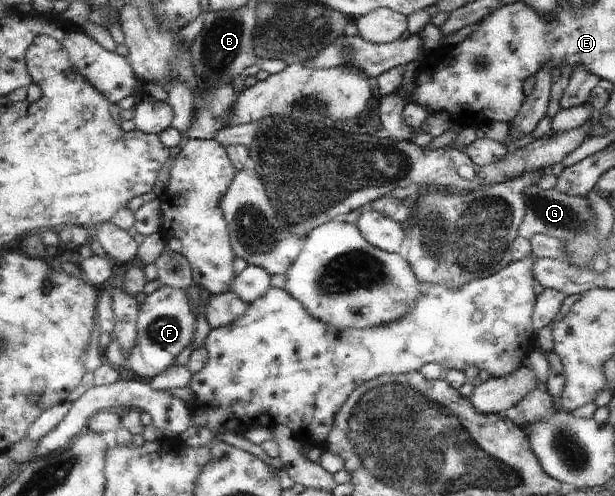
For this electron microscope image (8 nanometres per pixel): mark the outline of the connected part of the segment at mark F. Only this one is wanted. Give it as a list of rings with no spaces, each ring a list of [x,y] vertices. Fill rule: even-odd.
[[[163,286],[159,291],[147,295],[140,302],[138,312],[137,340],[126,358],[128,366],[141,380],[155,378],[157,374],[165,372],[173,366],[179,354],[191,344],[197,322],[191,310],[191,302],[183,289]]]

